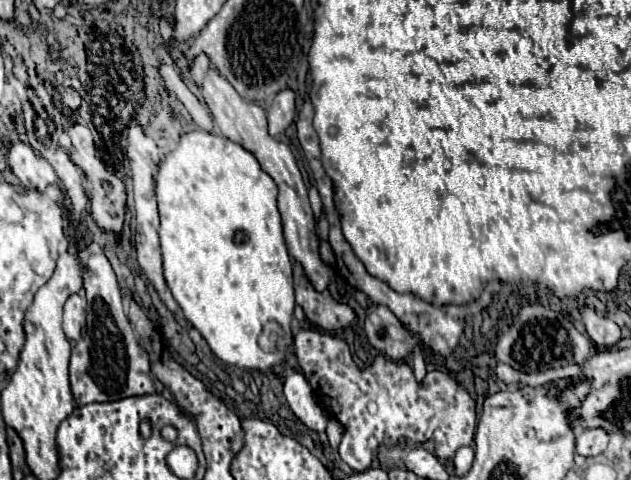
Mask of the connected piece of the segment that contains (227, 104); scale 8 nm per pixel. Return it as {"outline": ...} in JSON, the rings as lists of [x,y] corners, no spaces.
{"outline":[[[200,54],[192,62],[190,76],[196,84],[202,86],[200,92],[204,96],[204,100],[206,100],[220,132],[226,138],[230,138],[232,142],[236,142],[236,144],[244,146],[248,152],[252,152],[256,156],[260,168],[276,182],[276,186],[278,186],[278,210],[280,210],[280,216],[282,216],[288,254],[290,254],[292,260],[300,262],[300,266],[304,270],[304,276],[310,280],[314,290],[318,290],[318,292],[328,290],[328,286],[336,280],[336,276],[334,276],[334,270],[328,268],[318,256],[318,236],[316,236],[316,226],[314,226],[314,216],[312,216],[312,210],[310,210],[310,202],[308,202],[308,190],[304,186],[298,164],[292,156],[292,150],[284,142],[280,142],[280,140],[276,140],[268,134],[264,110],[260,106],[244,102],[238,96],[238,92],[232,88],[232,84],[208,66],[206,54]]]}

